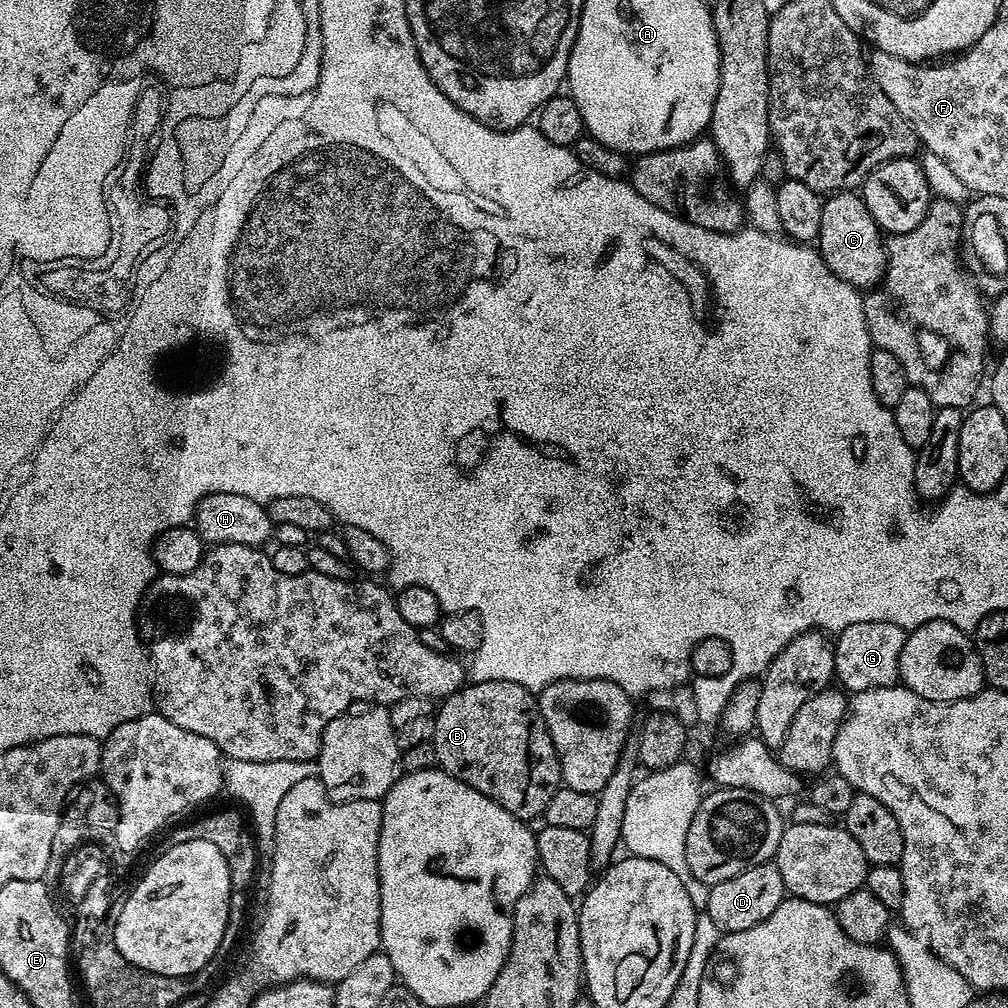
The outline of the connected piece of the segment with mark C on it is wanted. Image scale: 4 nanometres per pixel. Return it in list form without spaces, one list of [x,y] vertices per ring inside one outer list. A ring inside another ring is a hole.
[[[855,191],[833,192],[824,200],[818,251],[829,270],[852,288],[872,290],[879,285],[888,264],[886,240],[870,210],[866,210],[863,195]]]

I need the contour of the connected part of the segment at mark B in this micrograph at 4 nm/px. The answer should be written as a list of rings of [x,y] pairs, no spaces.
[[[483,680],[477,684],[468,682],[454,694],[443,697],[442,703],[435,709],[430,743],[434,748],[437,765],[443,768],[445,772],[450,773],[451,776],[458,778],[462,782],[466,782],[466,786],[478,790],[478,794],[486,794],[486,798],[498,802],[498,806],[502,806],[502,810],[514,814],[525,822],[532,822],[535,816],[536,819],[543,817],[546,806],[550,806],[550,798],[554,798],[556,791],[562,787],[560,759],[554,750],[554,742],[550,738],[550,730],[542,718],[542,710],[540,709],[540,701],[537,693],[531,692],[526,686],[518,686],[518,682],[502,682],[501,680]]]

